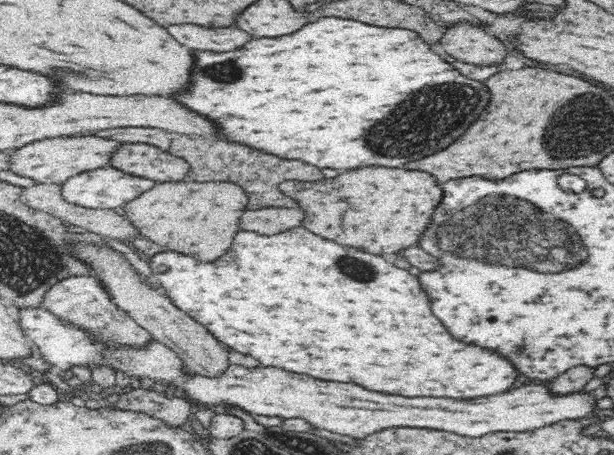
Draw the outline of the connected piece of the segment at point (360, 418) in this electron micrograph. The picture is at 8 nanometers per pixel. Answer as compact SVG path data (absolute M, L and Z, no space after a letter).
M22 304L16 306L19 316L17 318L20 328L26 334L29 344L34 348L38 347L38 352L42 360L48 364L54 372L68 372L76 366L85 366L92 370L96 367L106 367L114 372L124 372L130 378L138 380L154 380L158 384L164 384L171 390L180 390L182 398L190 402L199 402L206 406L220 406L220 408L238 408L250 416L271 416L278 417L282 420L286 418L302 418L310 422L314 428L321 430L330 430L338 434L346 434L353 438L364 438L386 430L386 428L432 428L432 430L444 430L459 434L460 436L478 438L487 434L510 432L520 433L528 430L538 429L542 426L554 424L562 420L574 420L582 418L595 409L595 398L591 394L574 393L562 398L552 398L544 386L522 386L510 392L502 392L496 396L488 398L472 398L472 400L456 400L456 398L404 398L404 396L394 396L394 394L372 394L370 390L364 390L362 386L356 384L340 384L340 382L318 382L316 378L310 378L306 374L288 374L278 368L244 368L230 364L224 368L224 374L208 376L198 374L189 370L183 358L159 340L151 337L144 344L126 344L119 340L105 340L99 332L95 332L87 326L78 326L69 320L60 318L54 314L47 306L32 306L31 304Z

